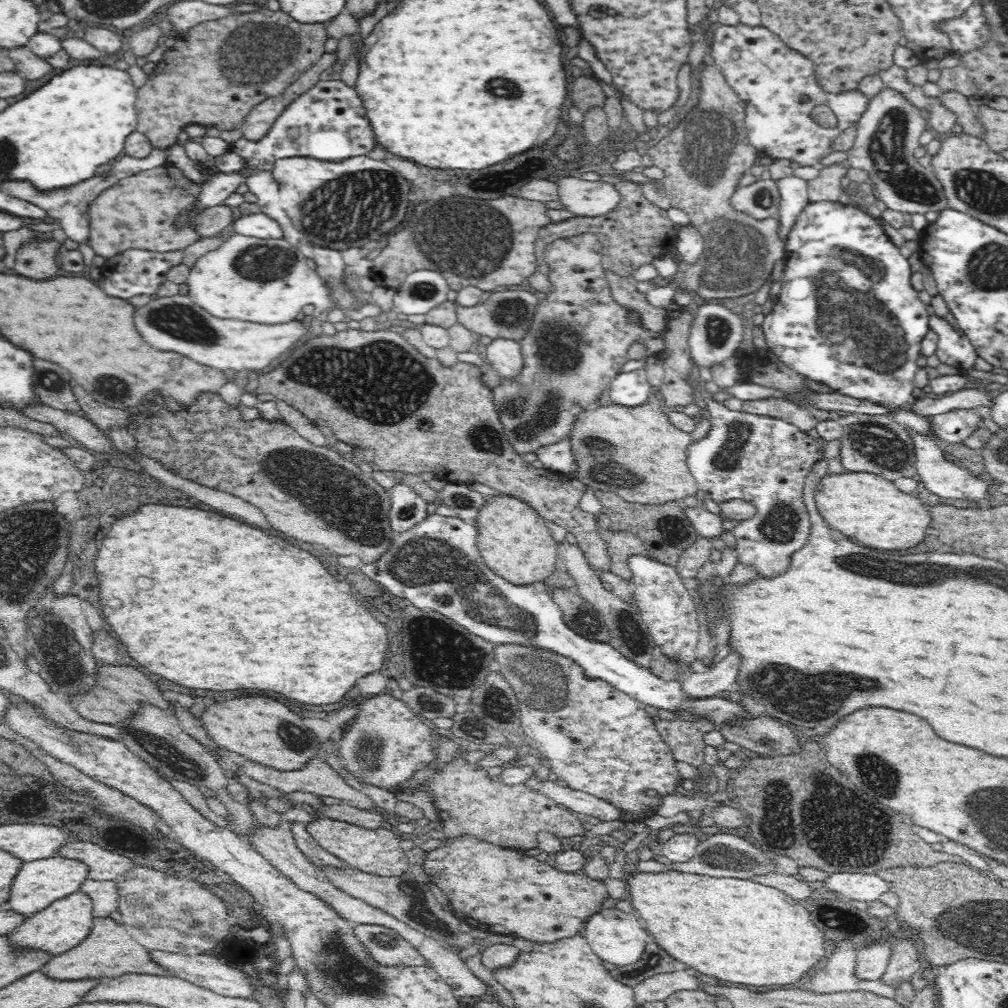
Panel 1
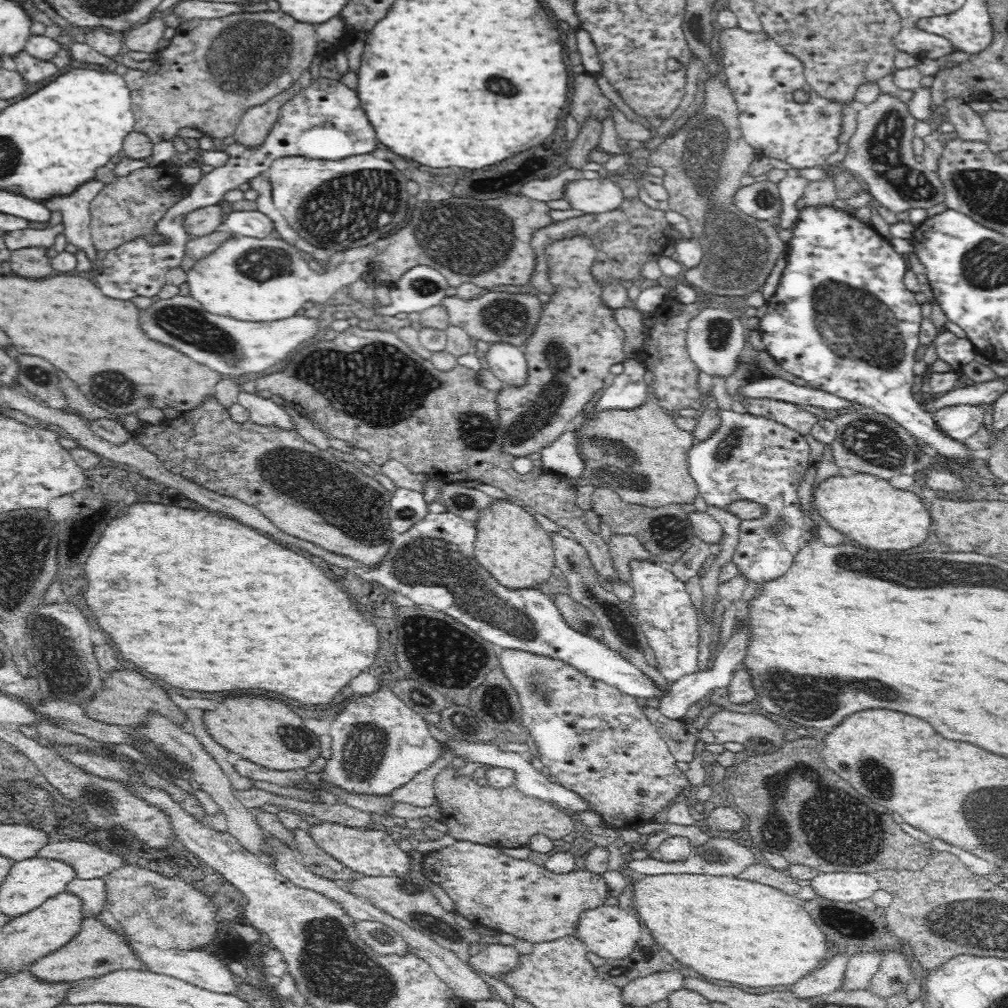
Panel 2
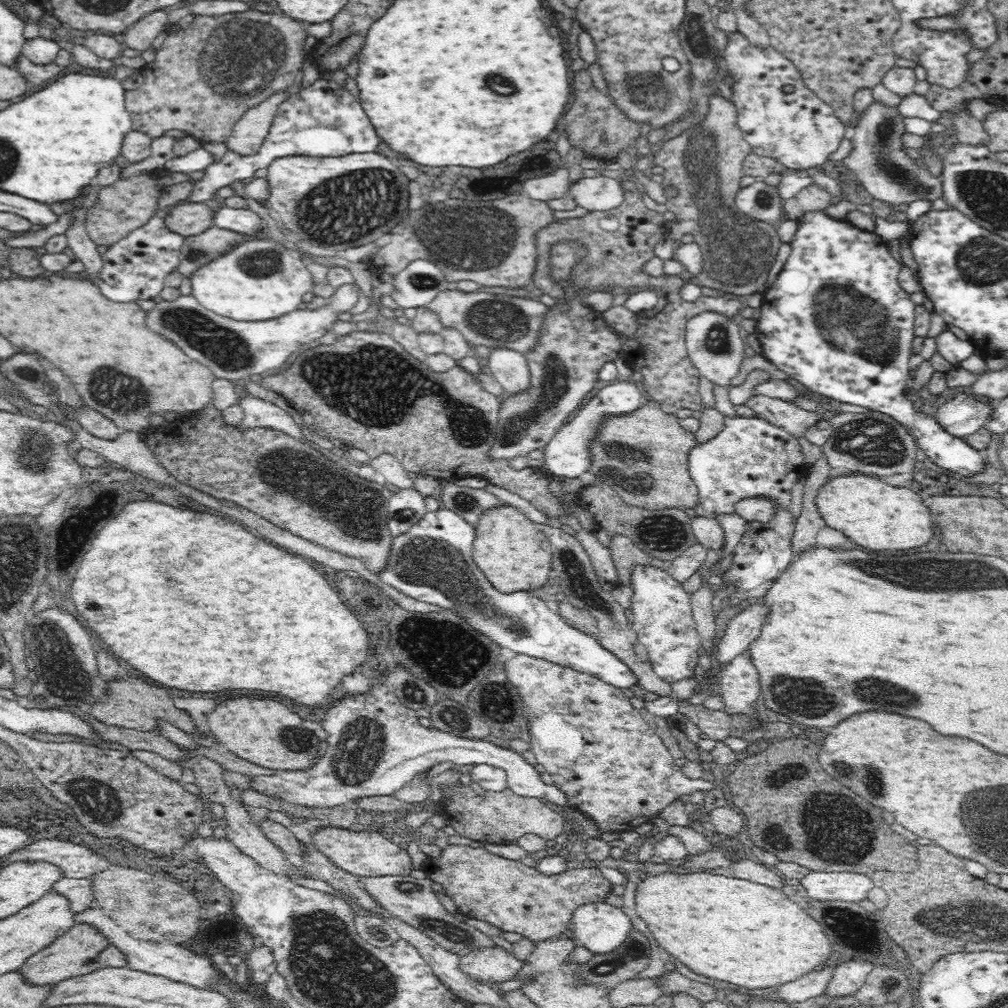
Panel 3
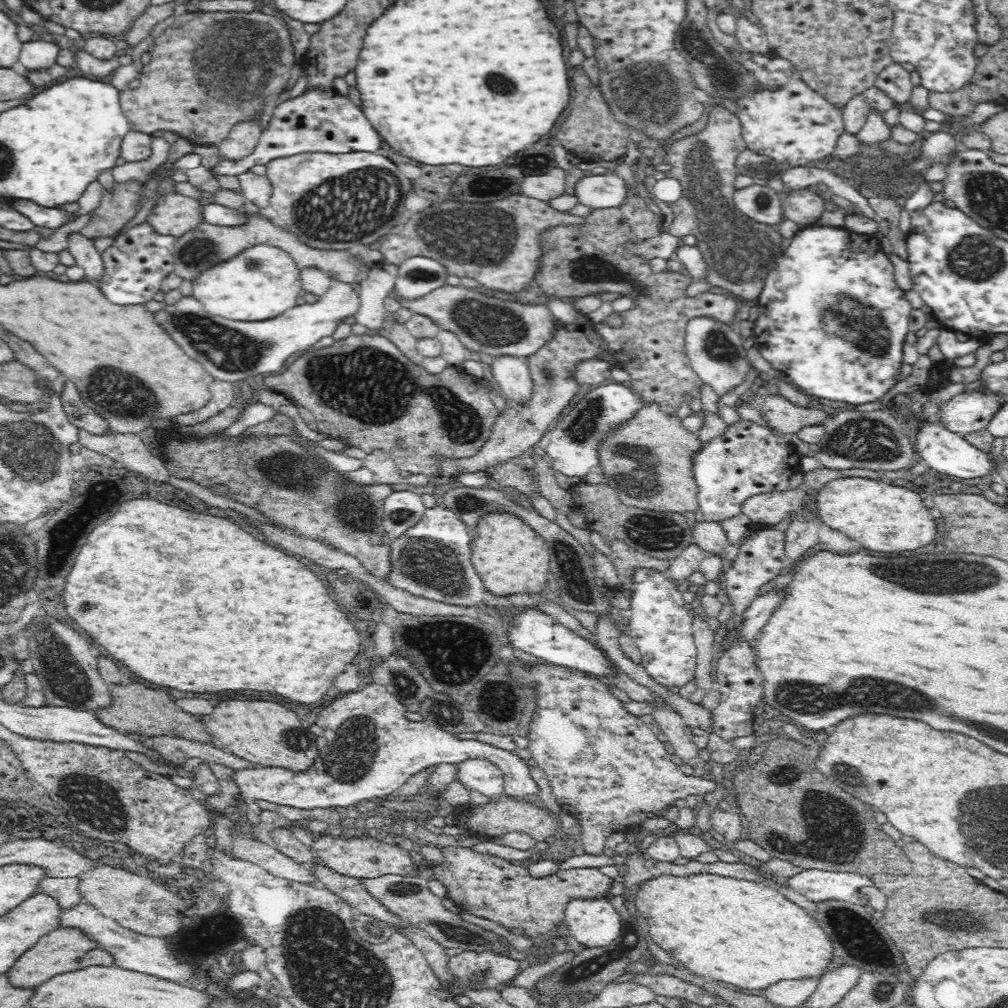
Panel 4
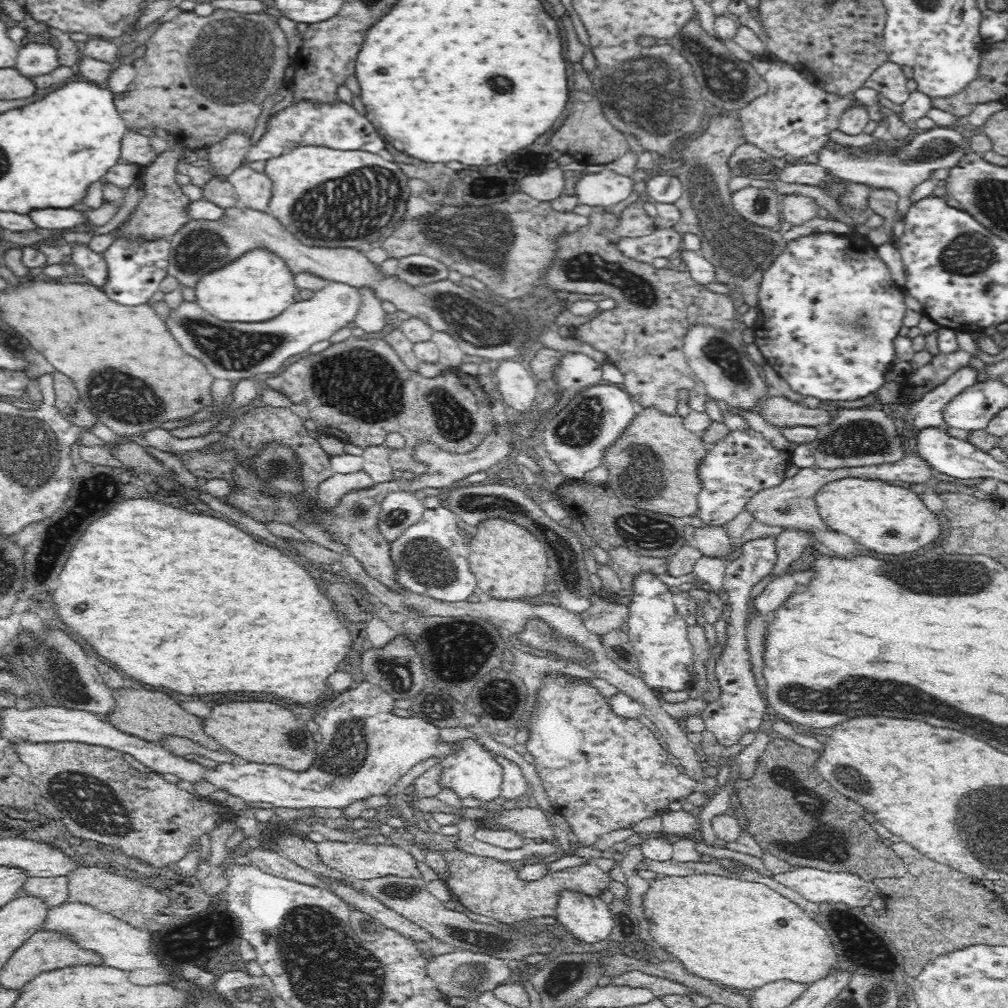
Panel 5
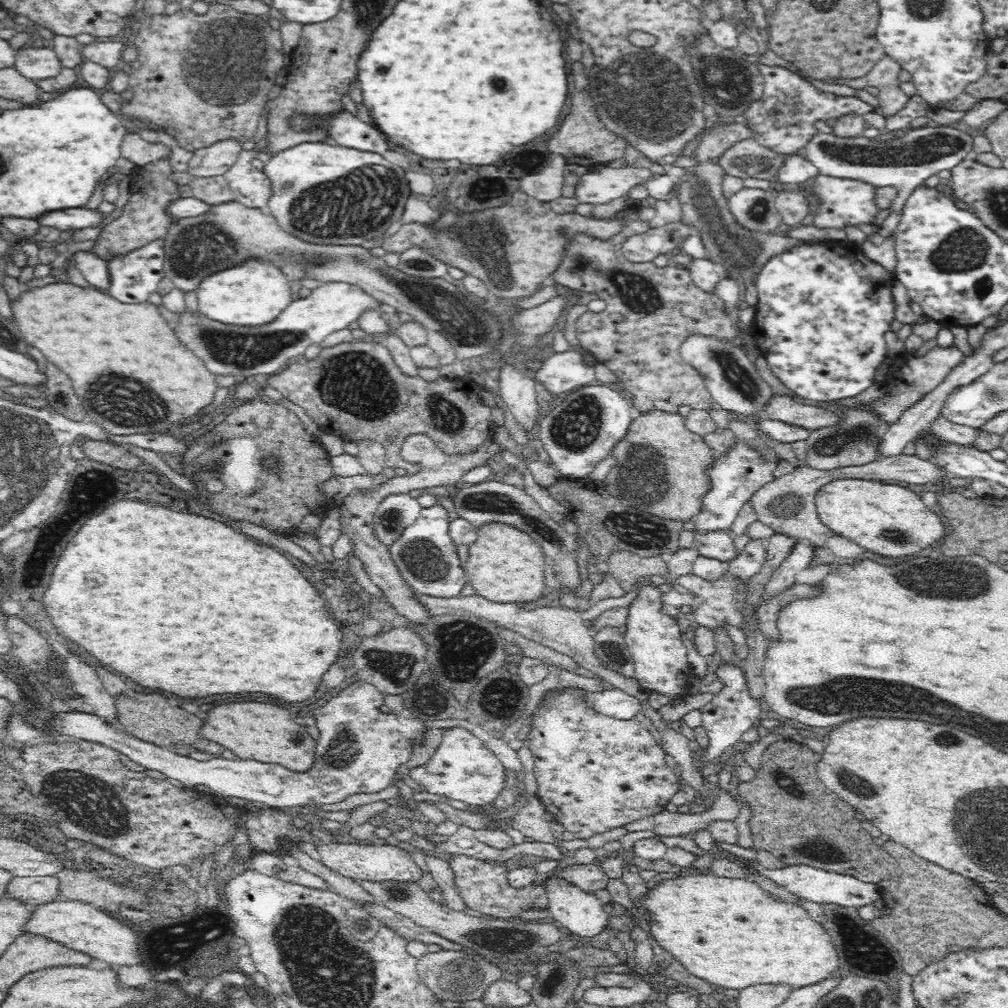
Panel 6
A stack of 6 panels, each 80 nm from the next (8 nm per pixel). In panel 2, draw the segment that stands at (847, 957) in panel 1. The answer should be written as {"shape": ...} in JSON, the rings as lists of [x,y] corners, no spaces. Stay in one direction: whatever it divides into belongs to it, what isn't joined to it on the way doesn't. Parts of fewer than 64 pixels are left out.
{"shape":[[[835,956],[820,970],[806,974],[794,984],[786,986],[786,991],[790,993],[790,997],[802,1000],[808,997],[821,997],[836,991],[838,982],[842,980],[842,972],[844,972],[847,959],[847,956]]]}

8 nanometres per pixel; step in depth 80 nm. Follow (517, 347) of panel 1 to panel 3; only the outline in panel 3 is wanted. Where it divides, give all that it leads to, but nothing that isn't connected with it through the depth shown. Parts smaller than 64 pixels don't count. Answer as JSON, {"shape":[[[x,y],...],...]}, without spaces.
{"shape":[[[502,348],[492,352],[488,364],[491,376],[500,384],[505,397],[528,394],[532,382],[524,355]]]}

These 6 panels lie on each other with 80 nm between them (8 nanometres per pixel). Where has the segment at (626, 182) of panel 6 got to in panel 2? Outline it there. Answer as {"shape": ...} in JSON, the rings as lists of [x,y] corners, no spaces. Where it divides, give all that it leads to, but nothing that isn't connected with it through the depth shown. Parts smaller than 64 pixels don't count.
{"shape":[[[603,173],[596,179],[574,177],[565,186],[564,198],[569,201],[571,208],[598,214],[618,208],[624,196],[617,180]]]}

